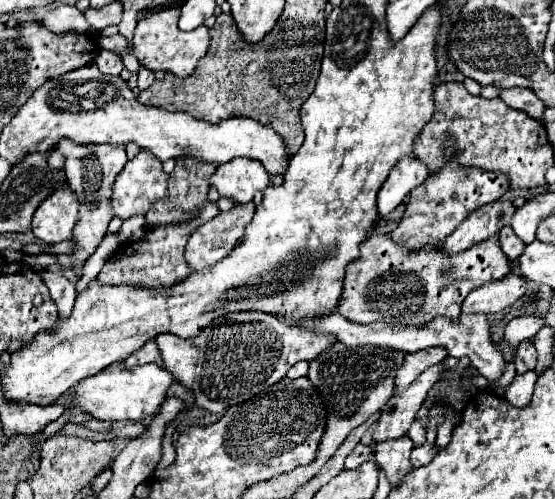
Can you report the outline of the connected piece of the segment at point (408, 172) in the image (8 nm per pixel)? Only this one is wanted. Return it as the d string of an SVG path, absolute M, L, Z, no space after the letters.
M400 158L384 186L378 192L378 212L380 216L390 214L416 186L420 186L428 178L430 170L418 158Z

